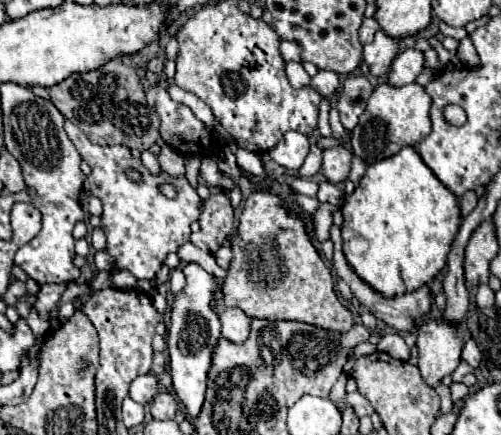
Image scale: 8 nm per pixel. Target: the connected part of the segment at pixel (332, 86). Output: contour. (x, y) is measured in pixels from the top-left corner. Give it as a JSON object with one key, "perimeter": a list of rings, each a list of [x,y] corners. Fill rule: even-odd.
{"perimeter":[[[320,70],[312,78],[312,88],[324,98],[332,98],[338,92],[338,86],[340,86],[340,78],[336,72],[330,72],[330,70]]]}

